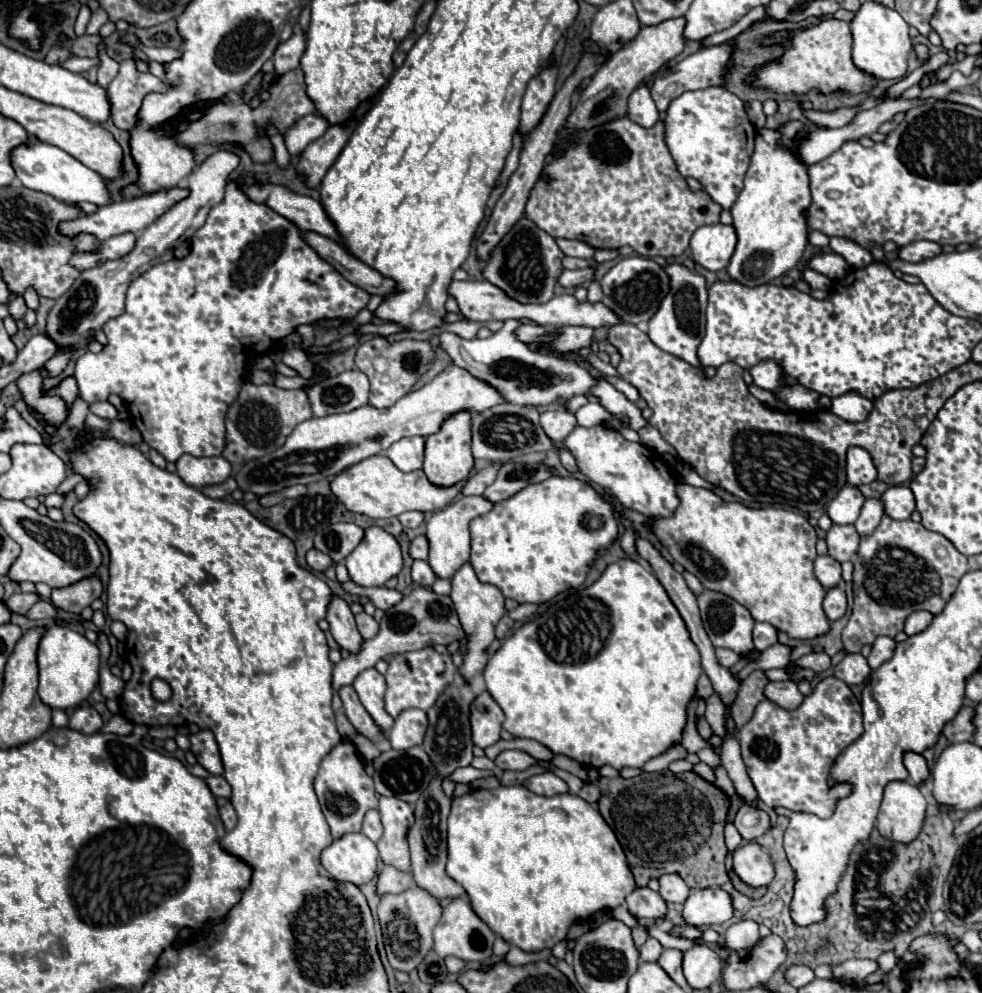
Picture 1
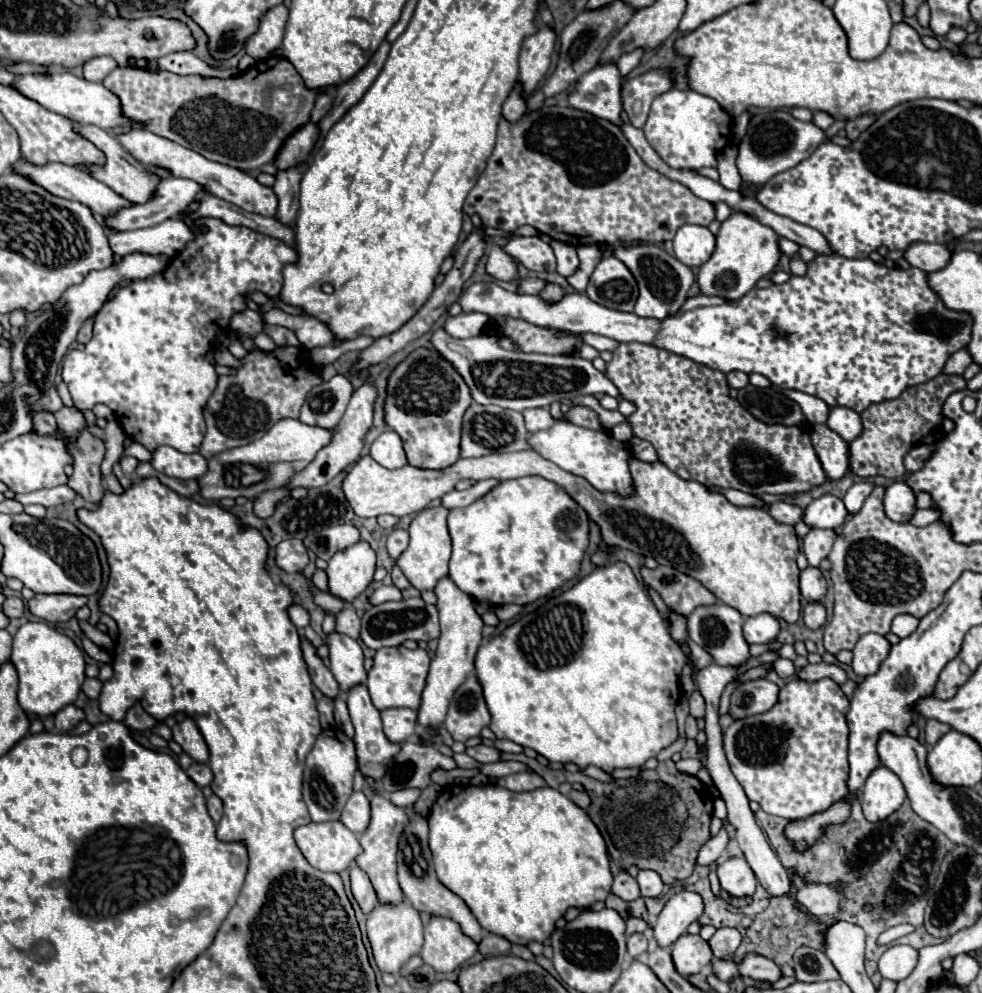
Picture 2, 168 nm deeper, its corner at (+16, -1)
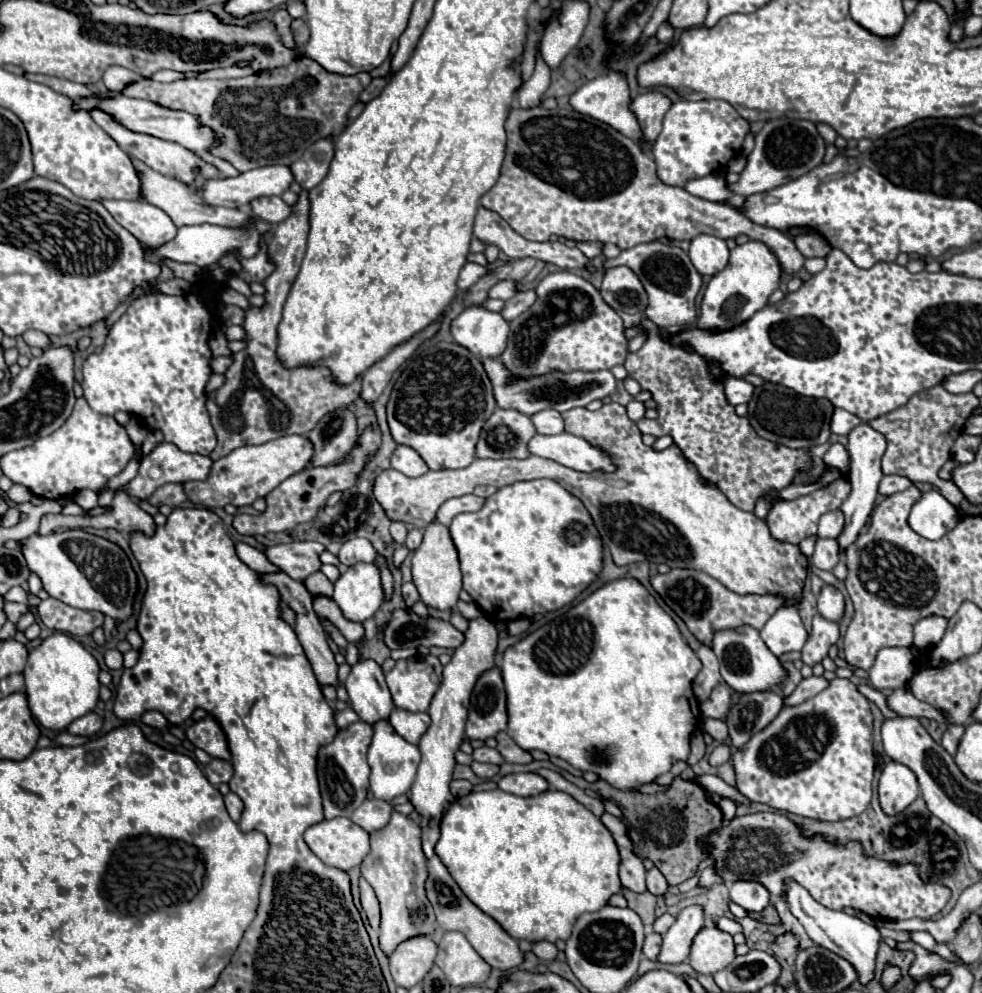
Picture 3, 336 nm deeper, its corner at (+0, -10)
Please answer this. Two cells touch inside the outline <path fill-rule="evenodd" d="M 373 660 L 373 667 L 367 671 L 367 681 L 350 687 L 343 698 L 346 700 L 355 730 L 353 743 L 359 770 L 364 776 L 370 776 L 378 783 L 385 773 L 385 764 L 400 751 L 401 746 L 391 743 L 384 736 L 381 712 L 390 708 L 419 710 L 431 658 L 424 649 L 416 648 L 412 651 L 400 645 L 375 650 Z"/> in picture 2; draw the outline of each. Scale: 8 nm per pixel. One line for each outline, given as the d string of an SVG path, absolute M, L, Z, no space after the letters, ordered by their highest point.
M402 645L396 647L383 647L375 650L373 667L367 671L368 692L372 704L382 712L383 709L407 708L419 710L422 693L426 687L427 675L431 658L424 649L407 649Z
M357 683L350 687L348 692L344 693L343 698L346 700L351 723L353 723L355 730L353 743L359 770L364 776L370 776L378 783L385 773L385 764L400 751L401 744L393 744L384 736L381 712L372 704L368 686L365 683Z

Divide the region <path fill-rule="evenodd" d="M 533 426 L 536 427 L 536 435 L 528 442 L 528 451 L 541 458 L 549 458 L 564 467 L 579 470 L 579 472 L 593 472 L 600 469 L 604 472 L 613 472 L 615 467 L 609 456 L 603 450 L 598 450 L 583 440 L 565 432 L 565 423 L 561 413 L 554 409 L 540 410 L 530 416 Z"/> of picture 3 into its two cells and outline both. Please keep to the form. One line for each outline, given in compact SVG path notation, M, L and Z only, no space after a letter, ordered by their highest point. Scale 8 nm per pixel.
M554 409L540 410L530 416L536 433L542 435L554 435L565 432L565 423L561 413Z
M568 432L554 435L537 433L528 442L528 451L579 472L593 472L595 469L613 472L615 469L612 460L603 450L594 448L582 438Z

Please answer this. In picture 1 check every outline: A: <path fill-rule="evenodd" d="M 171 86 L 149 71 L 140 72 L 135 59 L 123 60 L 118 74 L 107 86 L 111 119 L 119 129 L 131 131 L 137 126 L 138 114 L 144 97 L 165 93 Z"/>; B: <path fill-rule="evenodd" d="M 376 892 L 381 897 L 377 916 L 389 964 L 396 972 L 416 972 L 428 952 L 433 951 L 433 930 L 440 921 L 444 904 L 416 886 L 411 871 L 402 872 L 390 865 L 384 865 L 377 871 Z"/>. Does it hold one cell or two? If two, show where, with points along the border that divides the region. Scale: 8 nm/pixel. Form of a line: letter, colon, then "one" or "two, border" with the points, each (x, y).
A: one
B: two, border (414, 884), (400, 893), (386, 893), (381, 897)

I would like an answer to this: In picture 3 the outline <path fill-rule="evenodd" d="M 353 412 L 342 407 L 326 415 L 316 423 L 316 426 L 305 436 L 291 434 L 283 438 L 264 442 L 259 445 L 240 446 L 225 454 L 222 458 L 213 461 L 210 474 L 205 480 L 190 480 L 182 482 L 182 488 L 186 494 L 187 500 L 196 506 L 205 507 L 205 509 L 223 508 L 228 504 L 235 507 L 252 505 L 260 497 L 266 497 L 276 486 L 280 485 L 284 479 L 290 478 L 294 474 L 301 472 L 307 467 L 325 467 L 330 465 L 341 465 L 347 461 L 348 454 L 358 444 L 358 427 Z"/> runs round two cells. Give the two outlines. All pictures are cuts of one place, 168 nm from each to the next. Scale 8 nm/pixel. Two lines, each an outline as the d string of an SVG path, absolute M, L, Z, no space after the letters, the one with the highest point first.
M342 407L326 415L308 434L313 455L309 467L341 465L358 444L358 427L353 412Z
M291 434L259 445L240 446L213 461L210 474L205 480L182 482L187 500L205 509L223 508L228 504L235 507L252 505L260 497L266 497L284 479L309 467L313 447L308 437Z

